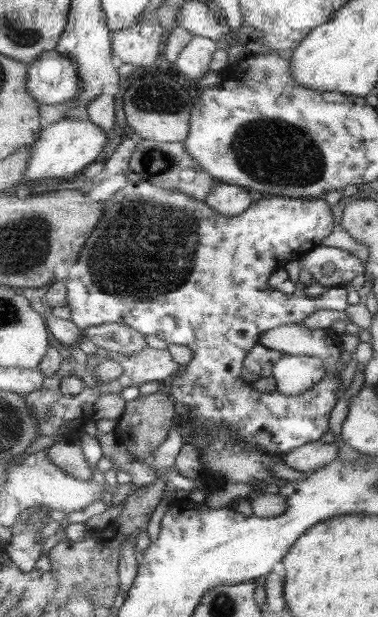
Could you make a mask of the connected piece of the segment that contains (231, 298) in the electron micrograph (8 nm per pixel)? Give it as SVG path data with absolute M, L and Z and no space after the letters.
M130 171L128 174L128 186L118 190L104 206L104 218L100 220L100 226L94 230L94 234L82 254L68 270L68 276L65 279L66 288L68 288L68 296L66 296L67 305L72 309L70 319L85 332L92 326L101 326L102 324L124 324L138 330L144 335L155 335L158 339L165 341L166 344L178 344L188 346L194 351L192 362L186 366L186 371L182 371L178 377L174 377L174 382L170 384L170 394L176 402L184 404L189 410L185 414L187 426L197 429L200 434L202 430L206 430L204 436L210 437L211 428L228 428L232 440L236 440L236 444L240 446L252 446L258 448L262 452L272 452L272 454L289 453L294 449L299 449L300 446L312 444L313 442L322 440L322 436L330 431L330 412L334 410L338 398L341 396L344 389L342 385L345 381L338 373L328 373L324 380L314 385L314 388L300 395L283 395L282 393L262 393L260 390L254 389L250 383L244 380L242 372L244 372L244 358L251 352L254 346L260 343L260 339L265 333L268 333L274 328L288 324L298 324L304 326L304 320L308 316L312 316L318 310L338 310L345 311L348 308L348 289L345 286L329 288L324 294L319 297L308 297L303 294L284 294L284 292L274 291L270 286L270 277L281 269L288 266L288 262L293 260L300 261L306 254L309 254L313 249L323 246L323 240L334 233L335 216L333 215L333 206L330 206L324 199L310 198L291 198L291 197L276 197L271 196L268 200L261 199L251 207L246 213L229 218L219 214L213 210L205 201L201 202L196 198L191 198L180 190L166 190L155 186L148 182L148 179L143 179L138 176L138 173Z

